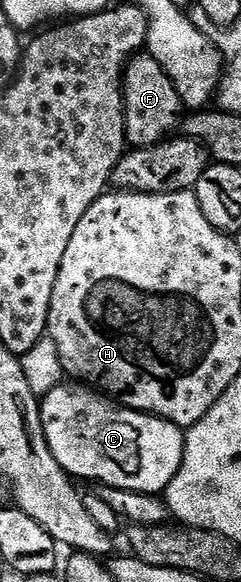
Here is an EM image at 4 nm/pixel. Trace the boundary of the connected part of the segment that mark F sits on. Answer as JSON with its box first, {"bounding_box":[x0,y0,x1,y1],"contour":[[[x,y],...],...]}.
{"bounding_box":[124,54,182,149],"contour":[[[137,54],[124,70],[124,138],[133,149],[163,144],[177,131],[182,120],[182,105],[174,82],[147,54]]]}

